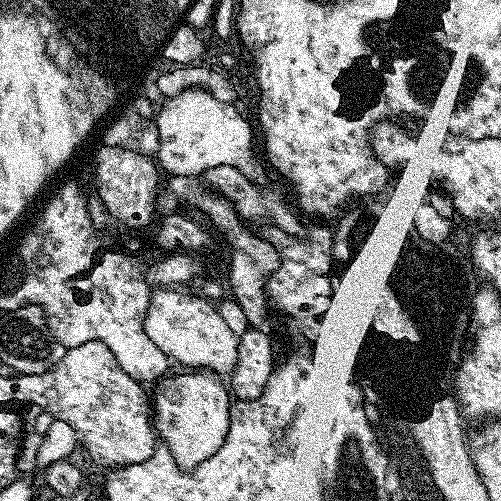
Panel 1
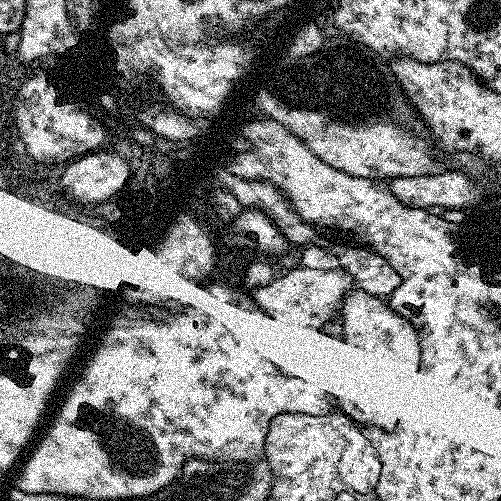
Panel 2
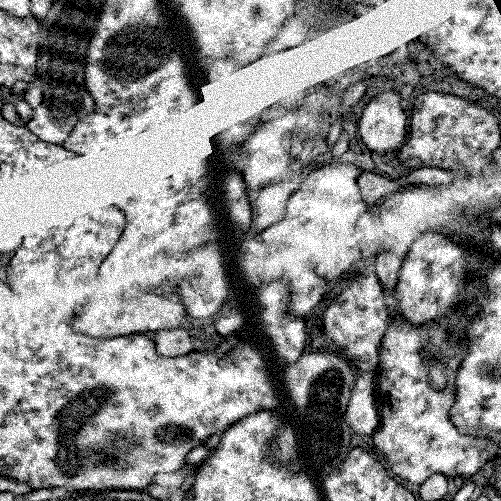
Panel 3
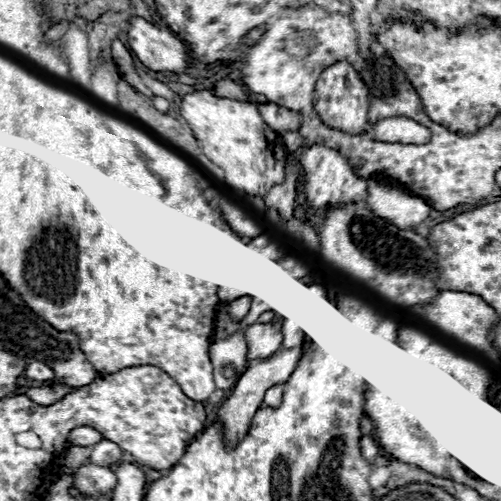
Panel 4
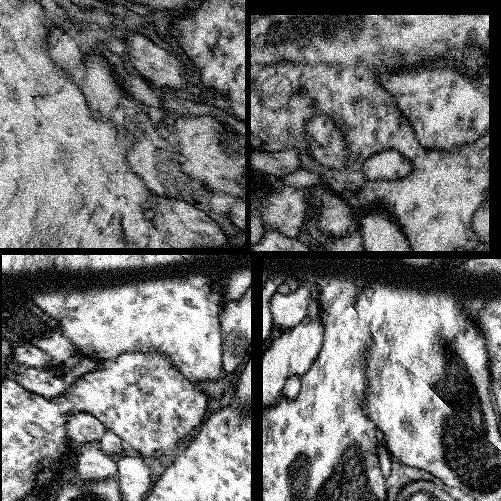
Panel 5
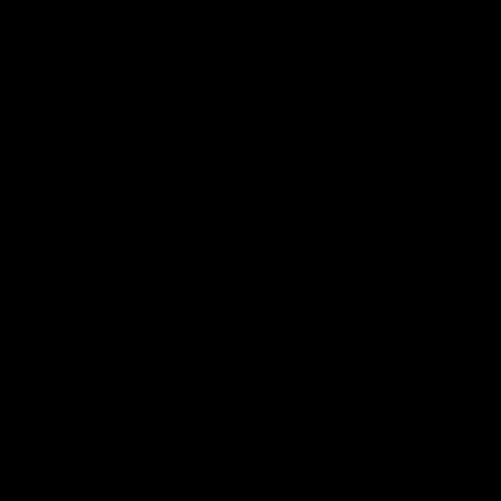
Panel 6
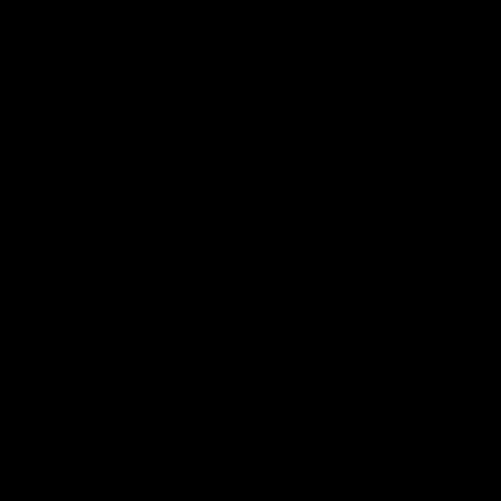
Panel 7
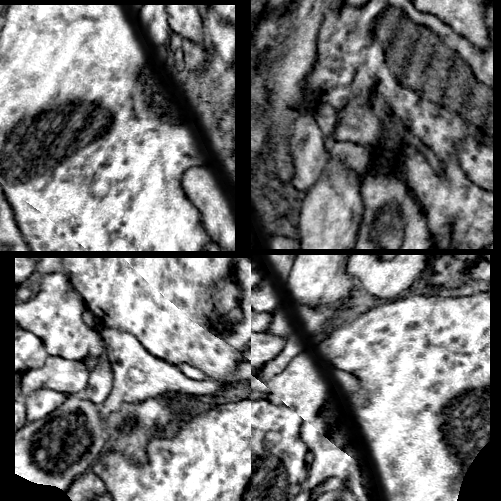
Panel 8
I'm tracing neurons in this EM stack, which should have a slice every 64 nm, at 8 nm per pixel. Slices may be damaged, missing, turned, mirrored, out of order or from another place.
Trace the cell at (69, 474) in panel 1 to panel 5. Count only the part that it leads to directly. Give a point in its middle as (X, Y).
(93, 463)

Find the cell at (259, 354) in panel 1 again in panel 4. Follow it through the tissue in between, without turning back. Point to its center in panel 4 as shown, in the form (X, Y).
(273, 398)

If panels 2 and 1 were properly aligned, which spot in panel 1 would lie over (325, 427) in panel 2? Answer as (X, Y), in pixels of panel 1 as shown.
(123, 386)

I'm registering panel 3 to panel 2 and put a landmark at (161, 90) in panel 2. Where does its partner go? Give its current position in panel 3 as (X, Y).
(444, 227)

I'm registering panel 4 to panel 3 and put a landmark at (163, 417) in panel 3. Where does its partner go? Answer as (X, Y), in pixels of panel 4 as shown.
(318, 445)

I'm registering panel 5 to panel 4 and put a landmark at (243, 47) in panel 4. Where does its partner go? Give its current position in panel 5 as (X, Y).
(240, 75)

